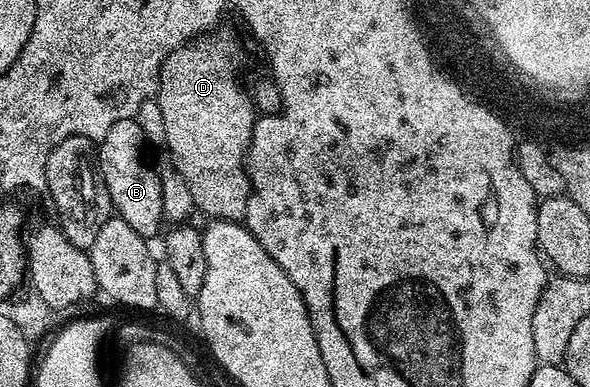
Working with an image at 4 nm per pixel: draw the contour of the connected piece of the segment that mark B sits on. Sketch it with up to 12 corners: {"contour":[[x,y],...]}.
{"contour":[[136,118],[109,127],[97,164],[112,210],[148,239],[165,220],[160,170]]}

